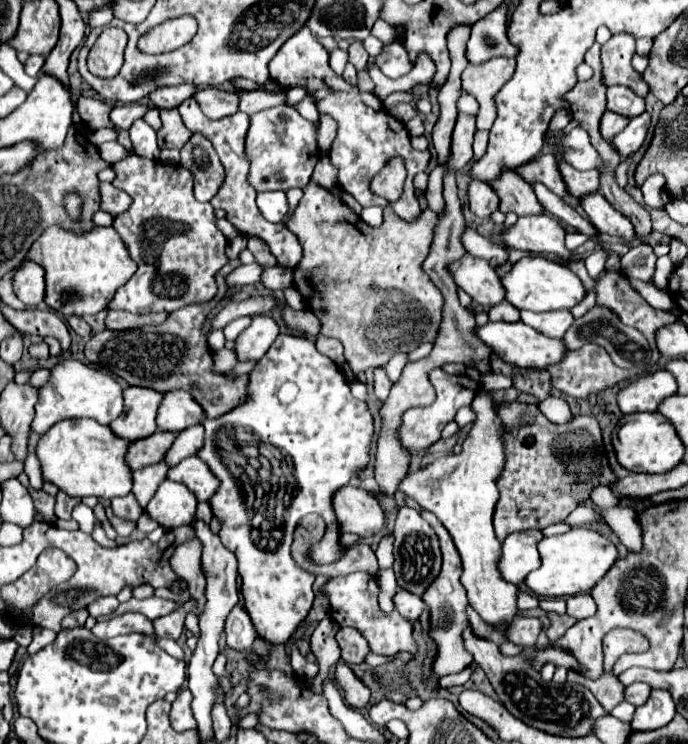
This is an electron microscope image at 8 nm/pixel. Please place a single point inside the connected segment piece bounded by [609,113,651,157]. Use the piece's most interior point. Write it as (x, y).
(629, 140)

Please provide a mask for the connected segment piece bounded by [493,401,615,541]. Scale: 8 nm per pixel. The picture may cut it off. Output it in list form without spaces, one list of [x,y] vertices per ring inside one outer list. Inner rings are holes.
[[[499,401],[495,411],[503,423],[505,467],[497,479],[499,501],[495,507],[495,535],[503,541],[509,533],[525,529],[543,529],[563,521],[579,501],[589,497],[593,485],[613,483],[615,475],[603,453],[601,437],[593,441],[559,441],[563,431],[547,421],[535,403]],[[569,447],[569,451],[565,451]]]

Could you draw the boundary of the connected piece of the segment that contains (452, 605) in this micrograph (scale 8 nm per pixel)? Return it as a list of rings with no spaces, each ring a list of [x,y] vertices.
[[[421,511],[421,515],[431,523],[431,527],[435,529],[439,543],[441,543],[441,553],[443,553],[443,567],[439,577],[427,587],[427,591],[421,595],[421,599],[429,605],[429,635],[437,645],[437,655],[433,659],[433,679],[439,681],[445,675],[453,675],[463,671],[465,667],[469,667],[469,663],[473,661],[473,655],[469,655],[469,651],[465,651],[465,645],[461,643],[461,635],[465,631],[465,627],[469,627],[469,619],[467,619],[467,595],[465,595],[465,587],[459,581],[461,575],[461,559],[459,553],[453,545],[451,535],[447,533],[447,529],[435,519],[433,513],[429,511]]]

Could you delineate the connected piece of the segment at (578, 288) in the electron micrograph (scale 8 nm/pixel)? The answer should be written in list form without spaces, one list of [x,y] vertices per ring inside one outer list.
[[[523,257],[501,277],[505,287],[505,299],[517,309],[529,311],[553,311],[553,309],[571,309],[585,297],[585,289],[577,275],[557,261],[545,257]]]

